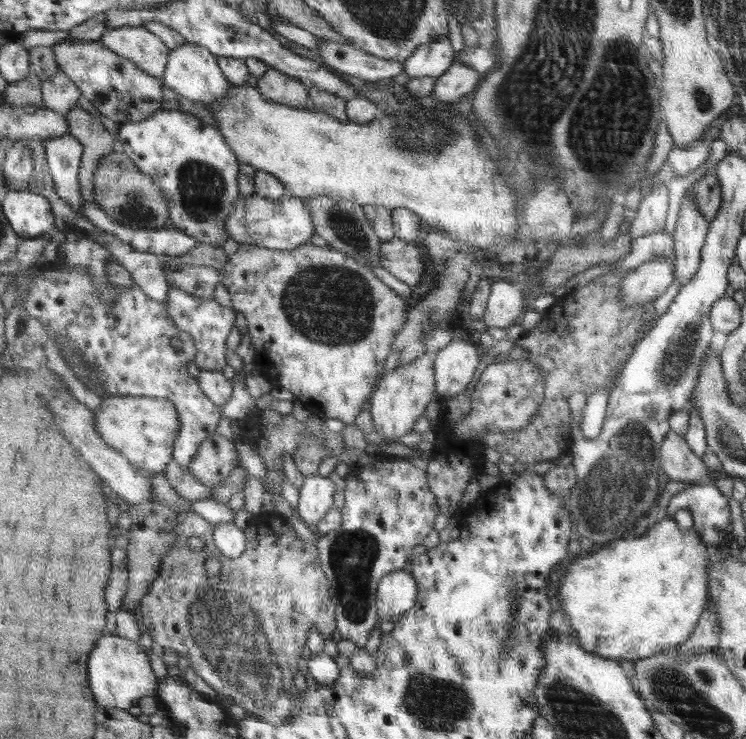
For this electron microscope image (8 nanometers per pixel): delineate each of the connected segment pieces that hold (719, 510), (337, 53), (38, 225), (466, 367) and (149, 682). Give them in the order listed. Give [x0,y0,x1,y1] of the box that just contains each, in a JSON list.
[[666,481,730,546],[319,37,406,81],[3,190,57,240],[436,340,482,399],[90,633,160,709]]

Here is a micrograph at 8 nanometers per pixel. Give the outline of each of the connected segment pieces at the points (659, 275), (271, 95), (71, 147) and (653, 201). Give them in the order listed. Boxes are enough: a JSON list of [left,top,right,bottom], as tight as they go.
[[622,256,674,307],[256,69,308,109],[44,134,86,214],[630,184,669,238]]

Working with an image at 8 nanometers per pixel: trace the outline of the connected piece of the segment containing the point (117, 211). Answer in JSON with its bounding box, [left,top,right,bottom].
[96,148,171,230]

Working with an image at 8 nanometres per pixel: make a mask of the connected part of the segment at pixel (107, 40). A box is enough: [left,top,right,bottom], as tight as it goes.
[102,26,172,76]

